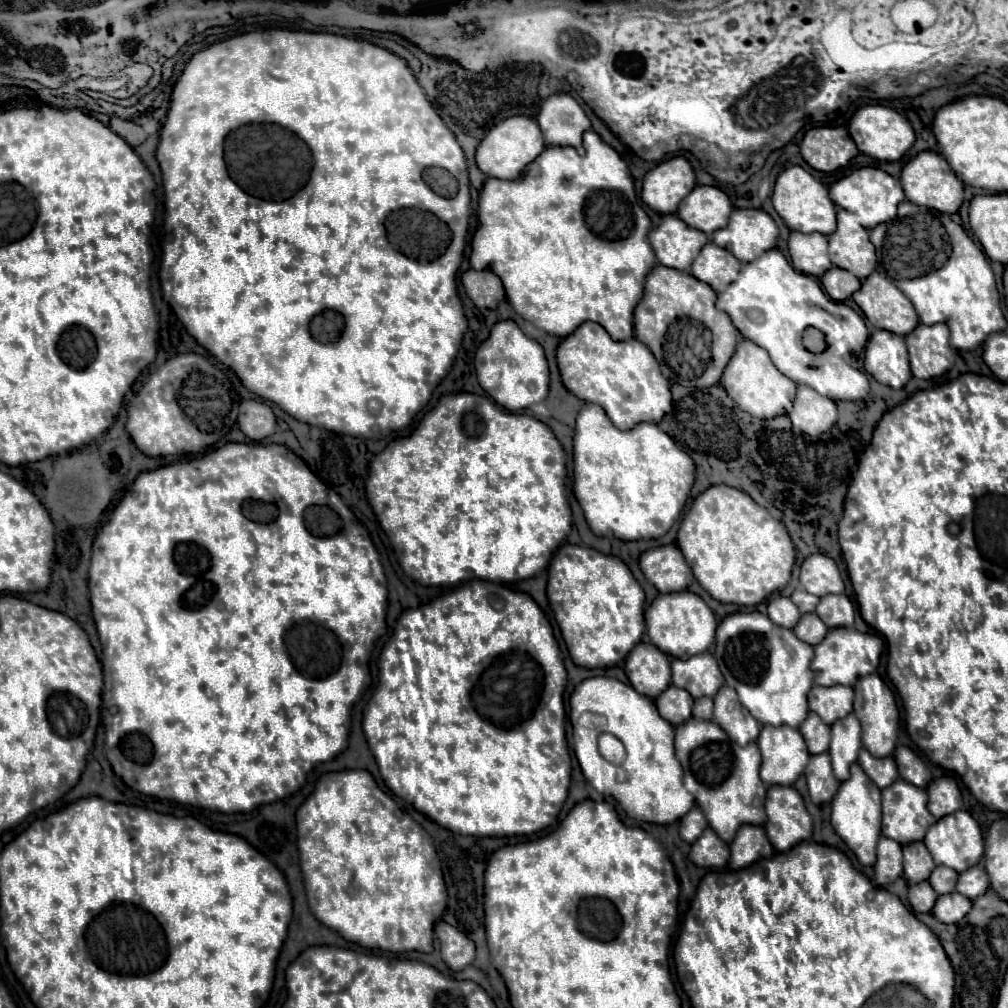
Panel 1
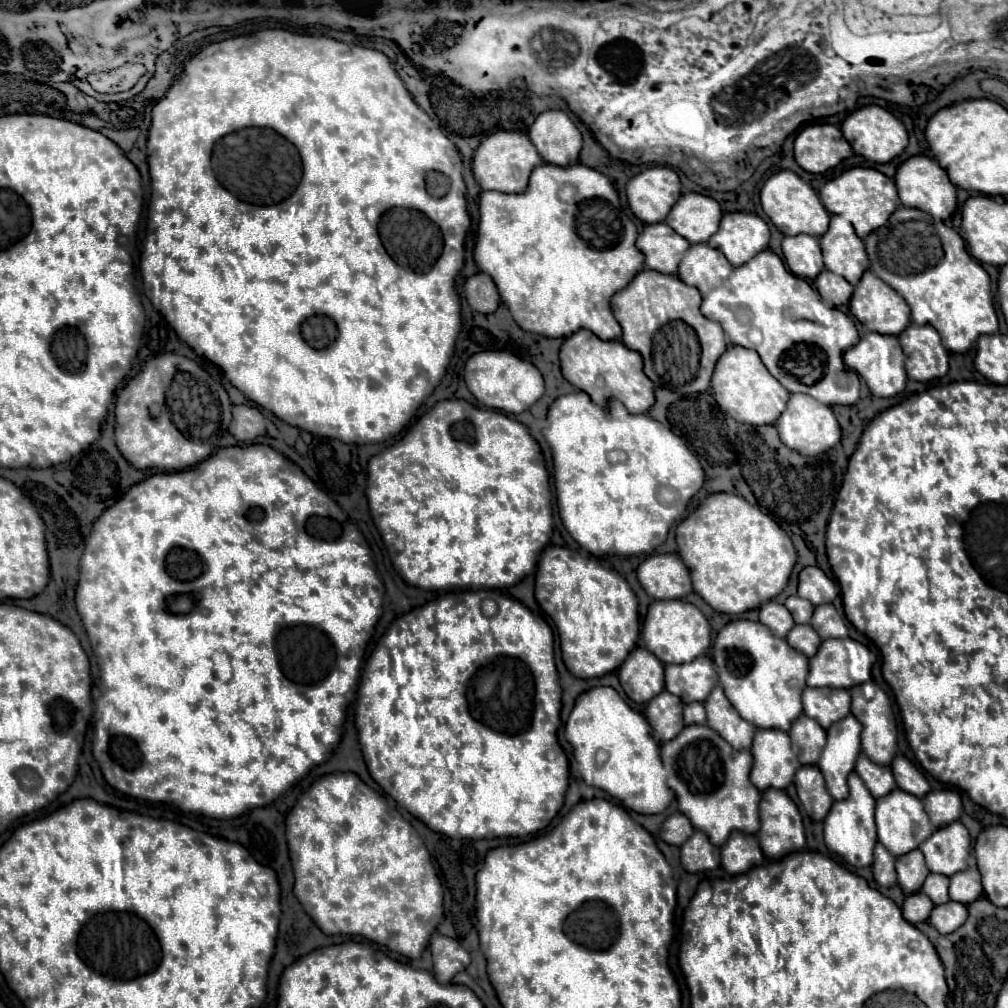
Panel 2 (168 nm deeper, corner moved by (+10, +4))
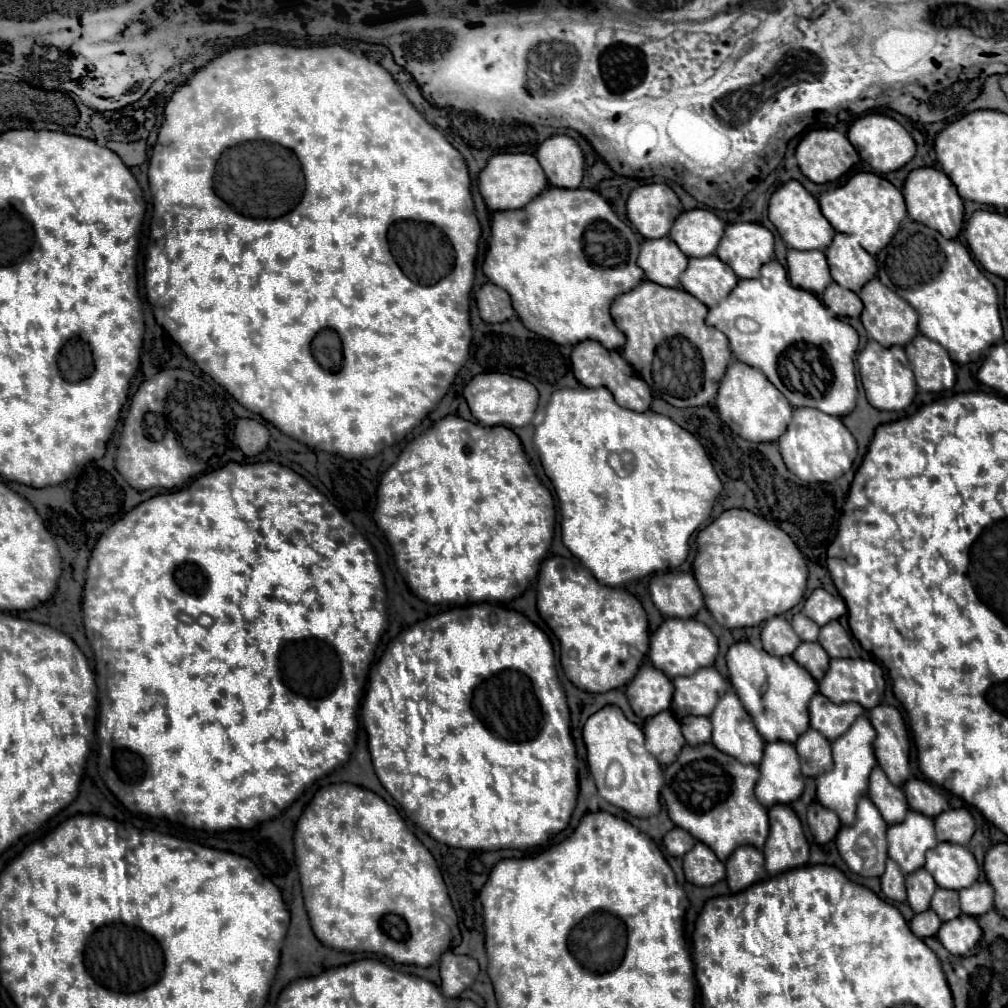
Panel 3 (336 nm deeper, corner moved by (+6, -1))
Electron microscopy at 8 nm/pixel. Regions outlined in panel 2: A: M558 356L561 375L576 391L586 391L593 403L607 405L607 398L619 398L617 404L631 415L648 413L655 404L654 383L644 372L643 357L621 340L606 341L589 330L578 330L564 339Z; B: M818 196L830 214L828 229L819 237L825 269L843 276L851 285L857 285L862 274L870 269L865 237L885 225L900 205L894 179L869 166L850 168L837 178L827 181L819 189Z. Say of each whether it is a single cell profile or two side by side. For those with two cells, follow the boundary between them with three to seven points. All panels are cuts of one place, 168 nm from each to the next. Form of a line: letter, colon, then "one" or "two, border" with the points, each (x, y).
A: one
B: two, border (830, 215), (832, 213), (841, 215), (863, 239)

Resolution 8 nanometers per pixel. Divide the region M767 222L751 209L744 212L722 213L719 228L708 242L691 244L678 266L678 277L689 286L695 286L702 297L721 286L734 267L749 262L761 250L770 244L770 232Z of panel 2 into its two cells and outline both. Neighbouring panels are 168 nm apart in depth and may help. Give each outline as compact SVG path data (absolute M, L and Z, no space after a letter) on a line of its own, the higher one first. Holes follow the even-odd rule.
M752 209L744 212L723 212L717 232L706 243L711 248L720 250L734 267L741 266L751 261L761 250L767 249L770 244L769 230L767 222L757 216Z
M700 242L687 249L678 266L678 277L705 297L730 277L733 268L720 250Z

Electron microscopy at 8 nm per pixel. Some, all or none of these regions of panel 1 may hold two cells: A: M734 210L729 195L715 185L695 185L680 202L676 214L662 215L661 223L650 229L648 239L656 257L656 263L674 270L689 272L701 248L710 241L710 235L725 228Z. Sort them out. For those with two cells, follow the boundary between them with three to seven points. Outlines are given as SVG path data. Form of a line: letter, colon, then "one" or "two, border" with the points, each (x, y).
A: two, border (675, 215), (687, 225), (691, 225), (709, 235)

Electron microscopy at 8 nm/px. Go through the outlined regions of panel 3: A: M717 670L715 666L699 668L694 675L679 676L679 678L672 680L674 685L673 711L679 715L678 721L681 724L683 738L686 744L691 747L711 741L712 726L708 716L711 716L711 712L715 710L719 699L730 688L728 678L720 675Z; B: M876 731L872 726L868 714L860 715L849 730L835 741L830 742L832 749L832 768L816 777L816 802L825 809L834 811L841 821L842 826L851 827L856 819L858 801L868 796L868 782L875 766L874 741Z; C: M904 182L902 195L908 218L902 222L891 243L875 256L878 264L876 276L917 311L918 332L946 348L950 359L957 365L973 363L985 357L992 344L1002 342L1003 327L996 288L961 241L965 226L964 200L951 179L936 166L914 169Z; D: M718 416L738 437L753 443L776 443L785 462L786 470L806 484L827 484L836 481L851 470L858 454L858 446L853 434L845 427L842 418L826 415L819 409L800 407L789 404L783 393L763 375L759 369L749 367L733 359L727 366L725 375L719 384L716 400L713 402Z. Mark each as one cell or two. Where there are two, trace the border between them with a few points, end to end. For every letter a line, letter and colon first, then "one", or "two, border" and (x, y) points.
A: two, border (679, 715), (692, 714), (707, 717)
B: one
C: two, border (908, 218), (934, 228), (946, 238), (960, 239)
D: two, border (793, 407), (791, 420), (776, 442)

